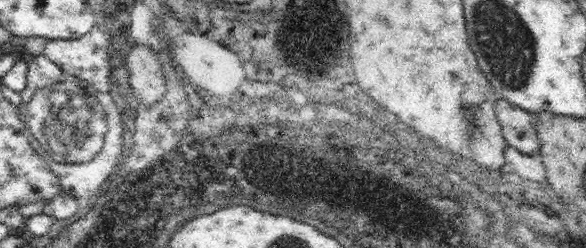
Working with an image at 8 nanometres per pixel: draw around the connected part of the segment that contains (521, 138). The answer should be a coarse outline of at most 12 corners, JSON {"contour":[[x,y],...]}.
{"contour":[[506,100],[497,110],[509,147],[541,151],[538,116]]}

